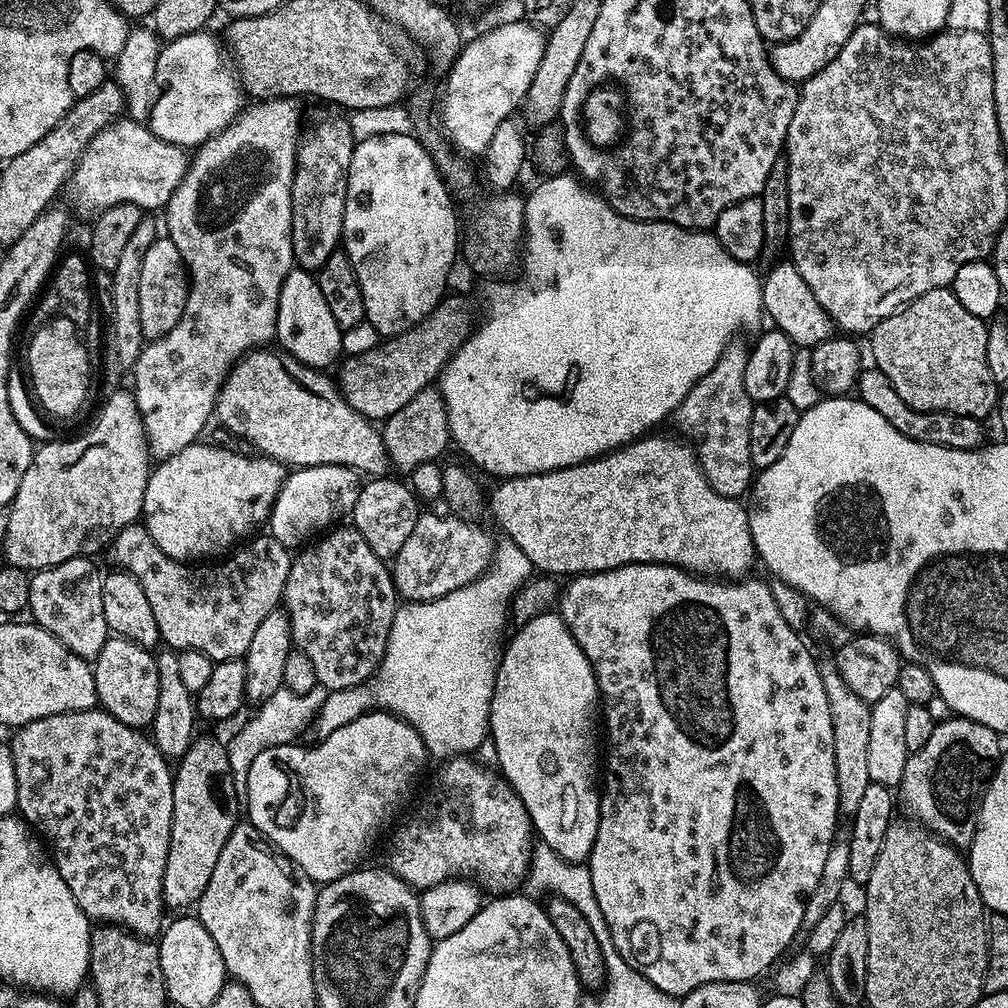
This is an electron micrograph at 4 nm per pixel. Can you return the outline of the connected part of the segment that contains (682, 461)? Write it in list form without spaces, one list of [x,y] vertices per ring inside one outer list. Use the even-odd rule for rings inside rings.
[[[648,434],[637,438],[631,444],[617,448],[605,455],[597,456],[594,460],[586,460],[583,464],[571,464],[568,468],[555,468],[553,472],[539,472],[533,476],[513,476],[499,481],[500,484],[492,492],[492,516],[504,527],[504,532],[511,543],[517,544],[526,554],[533,569],[553,577],[575,577],[577,574],[589,572],[608,572],[611,568],[621,568],[623,564],[671,564],[678,568],[689,570],[694,574],[707,574],[712,578],[732,578],[744,574],[751,566],[752,560],[757,559],[756,547],[752,545],[752,535],[748,525],[749,509],[740,505],[739,499],[723,496],[710,486],[707,476],[701,467],[699,455],[688,444],[675,440],[672,436],[656,436]]]

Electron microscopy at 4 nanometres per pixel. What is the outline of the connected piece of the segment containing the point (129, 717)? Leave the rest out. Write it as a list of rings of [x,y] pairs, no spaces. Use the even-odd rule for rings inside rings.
[[[110,636],[93,661],[99,705],[124,725],[137,730],[149,727],[157,709],[158,678],[155,657],[140,644]]]

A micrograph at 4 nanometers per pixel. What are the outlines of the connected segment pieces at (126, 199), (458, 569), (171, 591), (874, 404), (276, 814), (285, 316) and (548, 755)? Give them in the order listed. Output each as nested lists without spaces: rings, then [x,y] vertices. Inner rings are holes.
[[[122,118],[115,124],[111,124],[99,132],[91,143],[88,144],[88,148],[82,155],[80,155],[80,163],[76,165],[76,171],[74,173],[75,179],[80,179],[80,192],[89,200],[90,203],[96,207],[96,210],[103,210],[109,208],[112,204],[137,204],[141,210],[148,210],[148,208],[160,208],[163,209],[170,202],[172,195],[178,186],[183,183],[184,176],[187,175],[190,169],[190,156],[185,149],[181,148],[179,144],[171,144],[165,140],[158,139],[153,133],[151,127],[145,126],[143,123],[137,122],[131,118]]]
[[[425,511],[416,520],[410,538],[394,558],[394,583],[396,591],[405,601],[423,602],[437,600],[462,586],[472,584],[494,564],[498,548],[492,545],[492,536],[476,524],[459,520],[459,515],[435,516]]]
[[[140,522],[119,529],[115,536],[116,541],[113,542],[112,548],[121,563],[119,565],[136,579],[138,586],[142,586],[142,594],[146,594],[146,602],[150,602],[150,611],[154,613],[160,640],[168,643],[165,645],[169,649],[193,648],[206,654],[213,662],[235,660],[247,653],[250,641],[254,638],[258,625],[265,620],[266,614],[275,612],[281,607],[293,557],[289,549],[271,534],[257,535],[243,546],[237,547],[227,558],[209,563],[207,566],[193,566],[191,563],[181,562],[162,554],[154,538],[150,538],[148,529]]]
[[[875,366],[865,367],[861,371],[858,396],[866,406],[878,410],[878,414],[882,414],[882,418],[886,418],[886,422],[890,422],[894,430],[906,434],[906,438],[911,440],[967,452],[979,449],[985,443],[986,428],[977,417],[953,416],[951,412],[934,412],[929,415],[927,412],[914,410],[909,404],[902,402],[902,398],[898,398],[898,390],[894,390],[890,378],[886,378],[886,374],[882,374]]]
[[[369,711],[340,726],[320,744],[291,743],[267,748],[248,770],[244,796],[248,799],[249,823],[290,857],[313,883],[325,884],[355,871],[384,822],[405,800],[428,762],[427,748],[412,724],[395,713],[379,711]]]
[[[299,266],[293,267],[282,282],[278,298],[275,339],[280,340],[279,347],[296,360],[309,364],[311,368],[324,370],[327,369],[327,364],[335,362],[336,355],[340,352],[340,336],[342,329],[330,315],[330,309],[326,307],[326,298],[322,298],[322,290],[315,275]]]
[[[549,610],[541,613],[540,616],[524,622],[520,627],[520,633],[513,638],[504,657],[498,660],[498,667],[495,669],[496,683],[492,686],[492,713],[488,715],[490,725],[490,744],[496,747],[496,760],[500,763],[503,779],[509,788],[515,792],[519,800],[528,811],[528,817],[532,819],[532,827],[535,835],[541,841],[549,844],[556,855],[565,862],[584,862],[592,852],[594,838],[598,834],[598,822],[600,821],[600,793],[598,787],[598,772],[596,767],[602,764],[602,724],[598,719],[598,709],[602,704],[600,687],[596,681],[596,675],[592,669],[592,663],[586,658],[582,646],[577,642],[572,633],[569,621],[560,616],[555,616],[555,611]]]

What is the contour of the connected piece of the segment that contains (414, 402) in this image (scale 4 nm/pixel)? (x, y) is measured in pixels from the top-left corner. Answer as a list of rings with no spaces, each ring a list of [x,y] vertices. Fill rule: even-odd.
[[[439,387],[423,388],[398,414],[389,416],[382,424],[382,442],[388,451],[388,457],[393,465],[396,464],[410,474],[418,466],[439,461],[440,455],[450,448],[450,433],[448,430],[448,406],[443,391]]]

